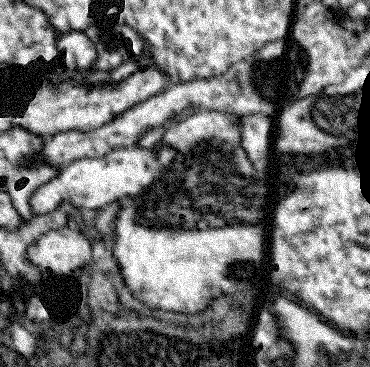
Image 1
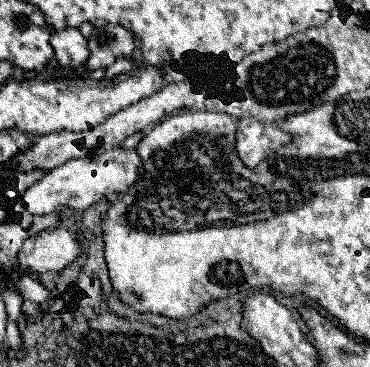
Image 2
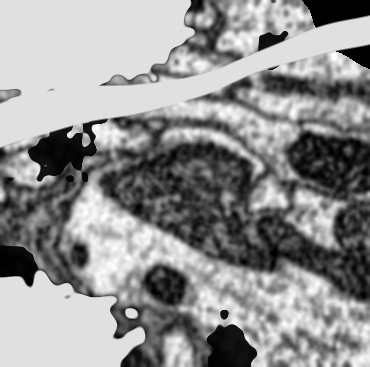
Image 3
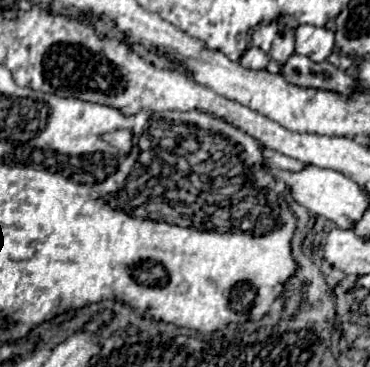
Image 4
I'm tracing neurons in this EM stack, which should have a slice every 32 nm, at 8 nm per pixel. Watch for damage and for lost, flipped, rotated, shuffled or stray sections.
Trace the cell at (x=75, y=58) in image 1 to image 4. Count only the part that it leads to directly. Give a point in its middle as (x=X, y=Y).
(x=317, y=43)

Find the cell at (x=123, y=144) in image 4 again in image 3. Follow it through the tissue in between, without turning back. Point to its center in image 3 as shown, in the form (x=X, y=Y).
(x=267, y=194)

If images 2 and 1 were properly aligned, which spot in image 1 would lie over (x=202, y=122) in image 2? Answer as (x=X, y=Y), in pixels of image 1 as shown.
(x=210, y=121)

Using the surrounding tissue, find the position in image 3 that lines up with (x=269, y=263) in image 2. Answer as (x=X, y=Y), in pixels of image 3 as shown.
(x=208, y=300)

